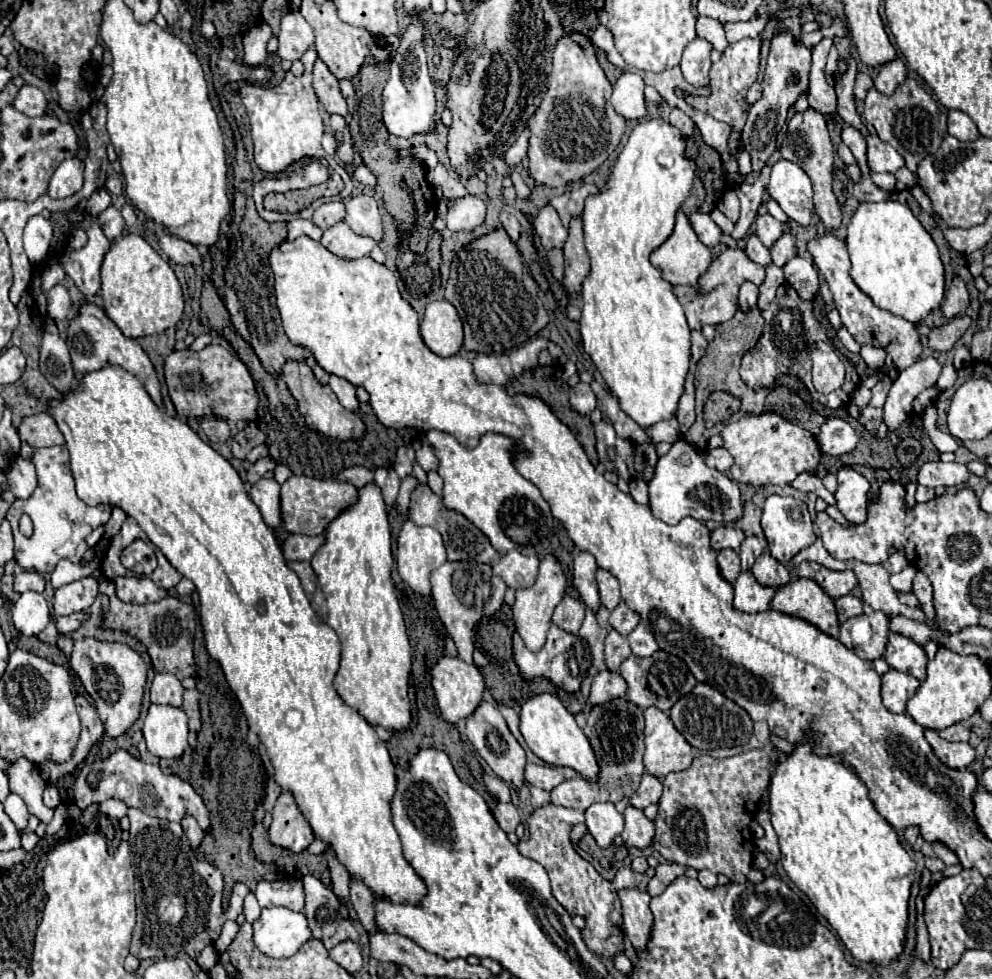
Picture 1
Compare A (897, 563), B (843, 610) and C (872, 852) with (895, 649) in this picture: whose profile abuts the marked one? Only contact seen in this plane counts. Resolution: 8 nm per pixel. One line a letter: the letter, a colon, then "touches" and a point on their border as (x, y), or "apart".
A: apart
B: apart
C: apart

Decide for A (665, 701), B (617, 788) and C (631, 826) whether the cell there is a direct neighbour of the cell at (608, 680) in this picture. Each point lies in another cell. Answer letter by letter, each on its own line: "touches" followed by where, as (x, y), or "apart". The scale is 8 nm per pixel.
A: touches (625, 683)
B: touches (609, 700)
C: apart

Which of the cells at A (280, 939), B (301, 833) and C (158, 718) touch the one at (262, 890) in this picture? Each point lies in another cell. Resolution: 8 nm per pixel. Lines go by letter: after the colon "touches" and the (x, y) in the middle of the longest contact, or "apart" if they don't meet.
A: touches (283, 907)
B: apart
C: apart

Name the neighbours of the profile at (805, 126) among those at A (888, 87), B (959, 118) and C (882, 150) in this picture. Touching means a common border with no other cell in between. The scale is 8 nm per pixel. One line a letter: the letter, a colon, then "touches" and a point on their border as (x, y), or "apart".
A: apart
B: apart
C: apart

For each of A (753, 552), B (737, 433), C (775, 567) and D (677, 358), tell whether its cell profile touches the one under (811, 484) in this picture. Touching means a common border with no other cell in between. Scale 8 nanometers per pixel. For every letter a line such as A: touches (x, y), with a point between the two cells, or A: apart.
A: apart
B: touches (802, 473)
C: apart
D: apart

